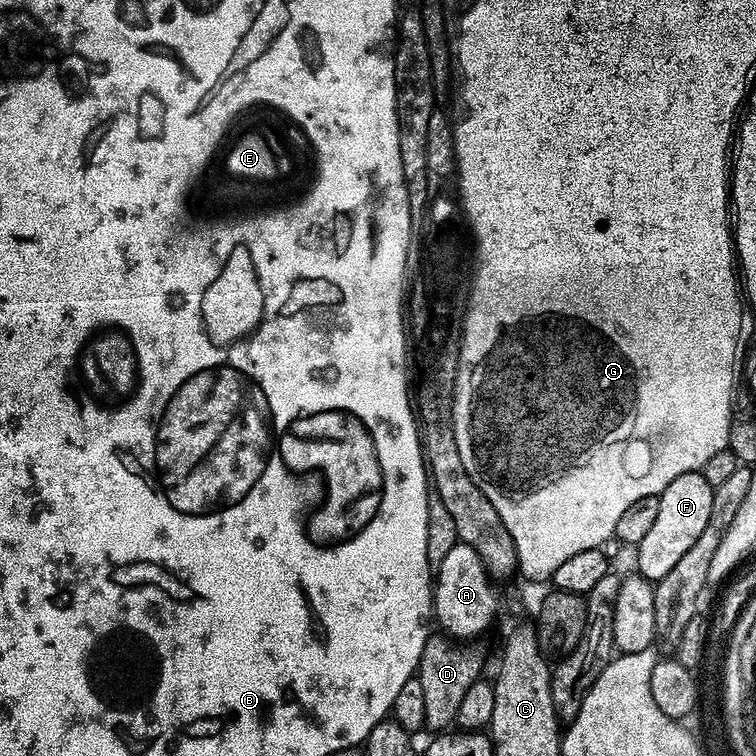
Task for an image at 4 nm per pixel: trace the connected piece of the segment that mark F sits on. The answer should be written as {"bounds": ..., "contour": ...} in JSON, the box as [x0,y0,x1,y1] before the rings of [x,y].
{"bounds":[635,471,714,581],"contour":[[[703,471],[678,474],[670,486],[660,493],[658,515],[654,527],[646,533],[646,538],[635,545],[636,564],[639,575],[645,580],[657,581],[666,578],[674,565],[681,560],[682,554],[694,546],[694,542],[706,530],[706,522],[710,522],[710,502],[714,502],[713,486],[707,481]]]}

